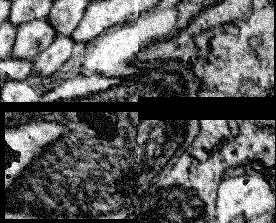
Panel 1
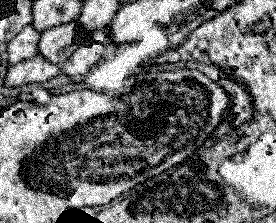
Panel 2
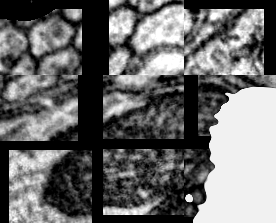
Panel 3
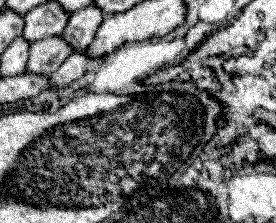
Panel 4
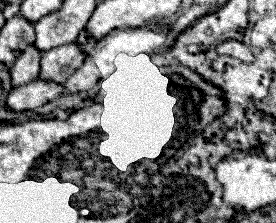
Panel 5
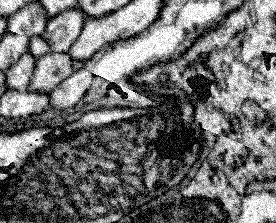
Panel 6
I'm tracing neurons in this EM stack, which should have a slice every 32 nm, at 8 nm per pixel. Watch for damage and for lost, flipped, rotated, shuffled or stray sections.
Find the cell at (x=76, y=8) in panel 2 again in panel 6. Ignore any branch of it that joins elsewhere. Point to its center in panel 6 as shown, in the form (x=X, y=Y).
(x=31, y=23)

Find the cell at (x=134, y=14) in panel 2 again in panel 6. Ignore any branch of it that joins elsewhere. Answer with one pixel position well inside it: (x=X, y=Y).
(x=144, y=10)

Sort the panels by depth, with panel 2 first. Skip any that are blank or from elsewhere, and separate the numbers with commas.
2, 3, 5, 4, 1, 6

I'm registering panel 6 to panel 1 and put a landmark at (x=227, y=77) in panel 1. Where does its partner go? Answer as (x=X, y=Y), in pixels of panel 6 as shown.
(x=228, y=96)

